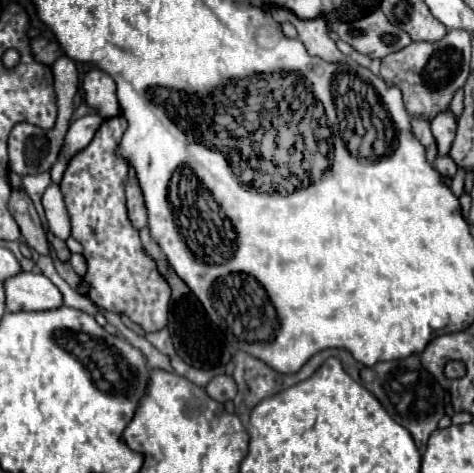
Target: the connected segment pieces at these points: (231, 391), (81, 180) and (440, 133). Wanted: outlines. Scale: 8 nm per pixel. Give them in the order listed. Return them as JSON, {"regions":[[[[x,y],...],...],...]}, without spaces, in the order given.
{"regions":[[[[219,375],[215,377],[207,387],[207,395],[219,403],[225,403],[225,401],[233,401],[235,393],[237,393],[237,385],[231,377],[227,375]]],[[[121,115],[105,119],[93,141],[69,161],[61,181],[61,193],[71,219],[71,237],[83,245],[83,257],[87,261],[85,281],[91,285],[91,301],[105,311],[127,315],[151,333],[167,325],[171,291],[159,275],[155,261],[145,255],[139,233],[127,217],[125,181],[129,165],[115,155],[125,129],[127,121]]],[[[451,109],[441,111],[433,119],[431,127],[433,127],[433,135],[435,135],[437,145],[439,145],[439,155],[447,153],[449,147],[451,147],[451,141],[455,139],[455,129],[457,129],[457,119],[455,119],[453,111]]]]}

